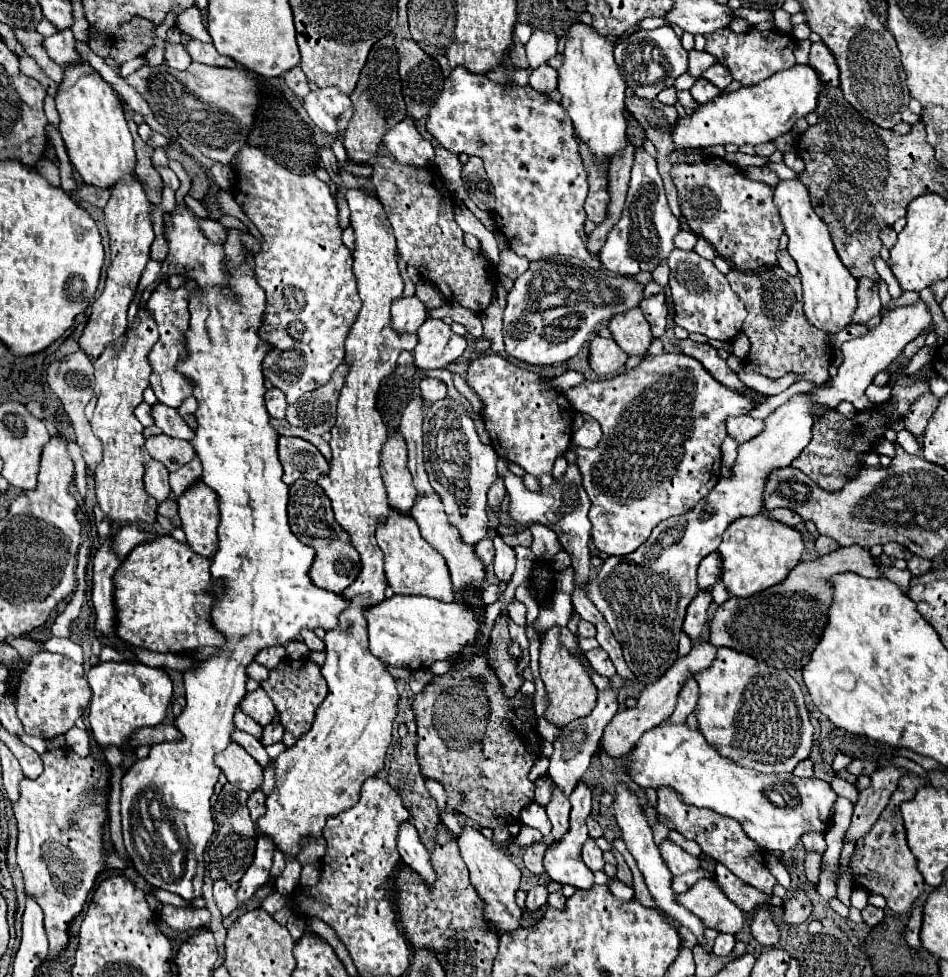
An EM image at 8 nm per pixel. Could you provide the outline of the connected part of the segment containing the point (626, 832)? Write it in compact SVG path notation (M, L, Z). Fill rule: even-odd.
M616 784L614 814L616 814L618 828L622 830L622 838L624 838L626 846L628 846L630 854L634 856L634 860L636 860L636 864L638 864L638 868L640 868L644 880L646 880L646 886L648 886L650 894L654 896L656 904L658 904L664 912L668 912L670 916L674 916L682 926L690 928L690 930L696 934L698 942L704 942L704 930L706 930L706 928L702 926L702 922L698 922L698 918L694 918L694 914L690 914L688 910L684 910L684 906L678 906L678 902L674 902L676 892L670 888L672 874L670 874L670 870L666 870L666 862L662 862L660 850L656 848L656 844L654 844L654 840L652 840L652 830L650 830L650 826L648 826L648 822L646 822L642 810L640 810L640 806L638 806L638 798L636 798L624 784Z

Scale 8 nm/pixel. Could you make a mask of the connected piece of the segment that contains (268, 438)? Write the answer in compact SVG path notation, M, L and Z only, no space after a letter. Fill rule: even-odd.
M176 204L176 208L170 212L170 222L164 224L164 236L166 236L166 242L168 242L168 256L166 260L162 262L162 268L157 280L146 288L146 292L142 294L139 303L139 310L142 304L145 304L149 299L151 293L157 288L157 285L163 281L165 278L174 276L175 274L182 274L184 276L185 282L194 282L196 286L200 287L200 292L194 292L190 294L190 302L188 302L188 308L190 308L190 328L186 332L186 356L176 364L176 370L194 384L194 392L192 396L198 400L198 410L194 412L194 418L196 418L196 430L194 430L194 438L190 440L190 444L194 446L196 450L196 456L200 458L202 462L202 468L204 468L204 474L202 474L202 480L216 492L218 496L218 508L220 508L220 526L218 526L218 540L220 540L220 548L216 552L216 556L212 558L212 566L210 566L210 572L212 572L212 582L216 586L222 586L222 590L214 596L214 608L210 612L210 622L214 624L214 628L226 638L226 642L220 646L222 652L210 656L208 660L184 670L184 690L186 690L186 706L182 710L182 714L174 720L174 726L180 730L182 738L180 740L172 740L172 742L162 742L162 744L154 744L150 748L150 754L148 758L144 760L138 760L130 770L128 774L122 778L122 836L124 836L124 846L126 846L126 852L128 856L132 858L134 862L134 868L146 878L148 884L152 884L154 888L160 888L160 890L168 890L172 894L178 894L182 896L184 900L194 900L194 898L200 898L202 896L202 884L204 884L204 870L206 870L206 864L204 864L204 850L208 846L208 840L214 832L214 818L212 818L212 812L210 812L210 796L214 792L214 786L218 782L218 776L220 776L220 770L214 766L214 754L216 752L222 752L228 744L230 744L230 734L234 732L234 712L238 710L240 702L244 700L246 696L246 680L248 676L244 674L246 666L254 660L254 656L268 648L268 646L286 646L290 640L296 640L300 630L302 628L308 628L308 630L314 630L314 628L324 628L324 630L332 630L336 624L338 624L338 614L348 606L348 600L342 600L340 594L334 594L334 592L328 592L328 590L318 590L312 582L310 582L310 576L308 576L308 570L310 570L310 562L314 560L314 550L302 542L298 542L298 538L294 538L294 534L290 532L290 526L288 526L288 516L286 516L286 504L288 504L288 486L282 482L282 464L278 460L278 432L270 426L270 416L264 408L264 376L262 376L262 360L266 356L266 352L270 350L270 344L266 344L264 340L260 340L258 336L258 330L262 326L262 318L264 318L264 308L266 308L266 294L264 290L258 286L258 282L254 280L254 256L248 252L244 256L244 262L240 264L237 268L228 268L226 266L226 252L222 248L222 244L214 244L210 242L204 232L200 229L198 225L198 216L188 208L188 206L180 206Z

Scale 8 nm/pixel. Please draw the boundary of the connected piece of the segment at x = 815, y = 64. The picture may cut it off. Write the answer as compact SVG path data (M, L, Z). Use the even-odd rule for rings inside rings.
M814 42L812 44L808 66L816 70L816 74L822 80L824 86L830 86L830 88L838 86L838 66L834 62L834 56L826 50L824 42Z

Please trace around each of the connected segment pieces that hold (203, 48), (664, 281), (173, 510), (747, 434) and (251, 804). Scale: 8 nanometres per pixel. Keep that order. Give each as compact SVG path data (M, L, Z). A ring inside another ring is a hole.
M190 40L186 50L192 56L192 60L196 60L200 64L220 66L220 68L234 68L236 66L236 62L232 58L224 58L222 54L216 52L214 44L202 44L200 40Z
M662 260L662 262L656 266L656 270L652 272L652 276L654 276L654 280L656 280L660 286L668 286L668 262Z
M164 500L158 504L158 522L166 534L170 534L174 528L180 526L178 502L176 500Z
M738 416L738 418L728 418L726 426L728 426L728 434L738 444L744 444L764 430L764 420L756 420L752 416Z
M256 790L256 792L250 794L250 798L248 798L248 808L250 808L250 818L252 818L254 822L256 822L260 816L264 816L264 812L266 812L264 802L266 802L266 796L264 796L260 790Z

